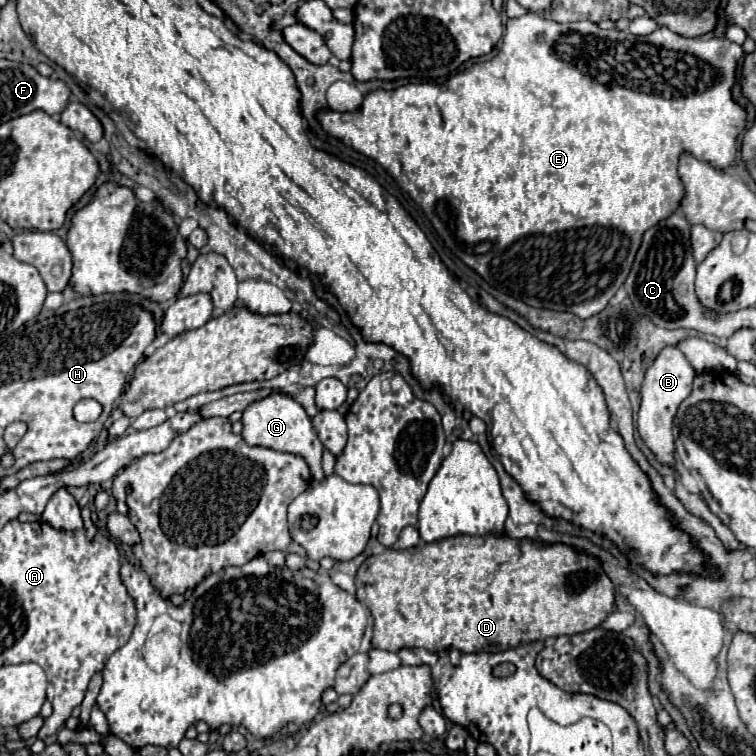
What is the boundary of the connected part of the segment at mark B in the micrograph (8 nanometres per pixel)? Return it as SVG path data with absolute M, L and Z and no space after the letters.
M668 346L658 354L658 358L648 368L644 382L642 382L642 392L640 392L642 404L640 404L640 412L638 412L638 432L644 440L644 444L654 452L656 460L670 468L676 468L672 422L674 422L680 402L692 392L694 376L696 376L696 372L688 364L686 356L676 346Z

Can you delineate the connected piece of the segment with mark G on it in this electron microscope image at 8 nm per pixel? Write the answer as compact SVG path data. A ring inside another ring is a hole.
M272 394L268 398L262 398L258 402L252 402L242 416L242 438L250 444L250 446L264 446L264 448L272 448L278 452L290 452L290 454L298 454L302 456L312 472L314 480L322 480L324 472L322 472L322 452L324 446L318 440L316 430L312 428L312 422L308 418L308 414L304 412L304 408L292 400L286 394Z

